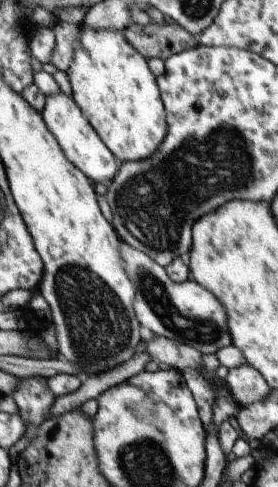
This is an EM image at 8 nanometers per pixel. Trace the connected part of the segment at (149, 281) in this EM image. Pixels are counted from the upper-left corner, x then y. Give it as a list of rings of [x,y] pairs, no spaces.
[[[122,239],[118,248],[123,269],[135,288],[133,309],[140,325],[150,329],[155,336],[190,345],[202,355],[215,353],[232,344],[227,327],[227,312],[209,290],[193,279],[181,283],[171,281],[166,269],[157,261]]]

